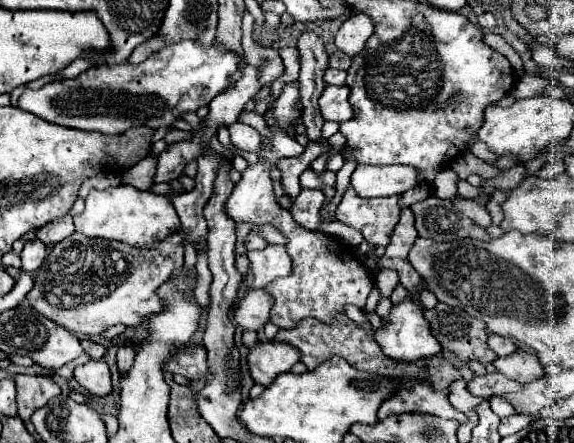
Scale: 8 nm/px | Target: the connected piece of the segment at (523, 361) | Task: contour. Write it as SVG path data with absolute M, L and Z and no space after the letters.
M517 350L515 354L497 358L493 362L493 366L497 368L499 374L503 374L519 384L527 384L527 382L533 382L533 380L545 376L545 370L543 370L539 358L529 352L523 352L523 350Z

